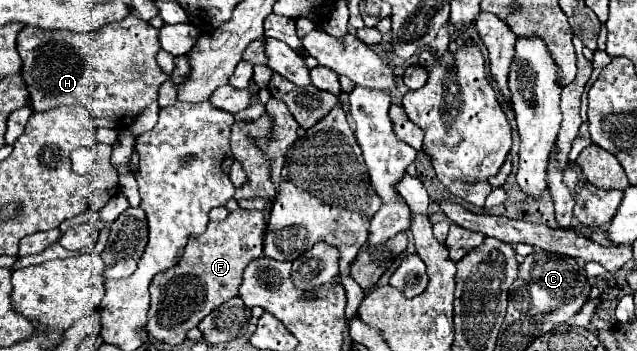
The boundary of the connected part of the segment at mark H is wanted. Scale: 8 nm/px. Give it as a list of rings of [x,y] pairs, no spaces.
[[[126,16],[92,34],[24,26],[18,34],[18,52],[24,62],[22,78],[30,94],[30,106],[44,112],[64,104],[80,104],[88,108],[94,126],[128,128],[136,114],[158,100],[160,84],[170,78],[156,64],[156,54],[162,48],[158,32],[136,16]]]

